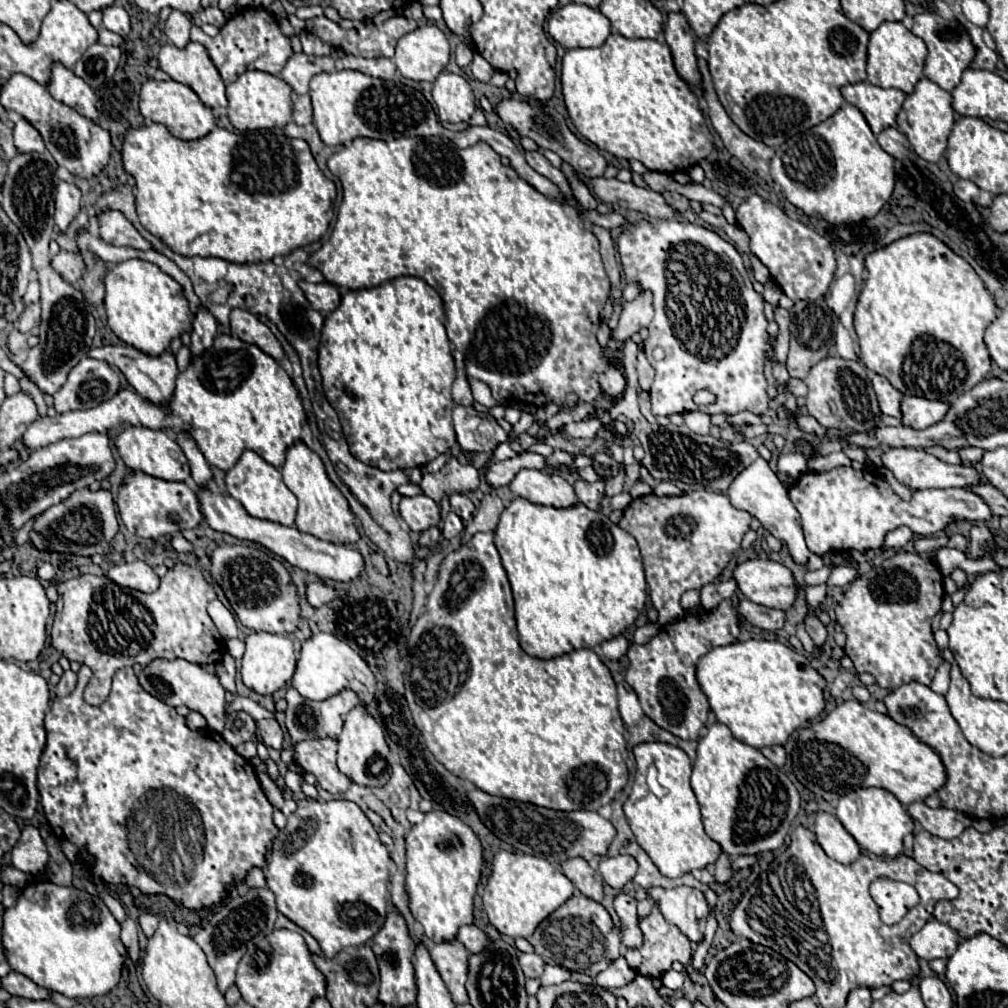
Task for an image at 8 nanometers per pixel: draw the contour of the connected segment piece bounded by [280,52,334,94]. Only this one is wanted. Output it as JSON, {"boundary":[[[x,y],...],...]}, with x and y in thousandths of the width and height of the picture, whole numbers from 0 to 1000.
{"boundary":[[[290,54],[278,77],[290,87],[292,93],[306,93],[306,81],[310,75],[319,71],[331,71],[331,60],[327,56],[306,56],[306,54]]]}

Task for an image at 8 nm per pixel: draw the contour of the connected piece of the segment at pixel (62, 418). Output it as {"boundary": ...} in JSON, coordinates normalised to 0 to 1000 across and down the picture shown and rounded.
{"boundary":[[[218,331],[212,335],[210,343],[202,347],[198,353],[188,353],[187,365],[179,369],[175,375],[173,393],[167,401],[151,401],[149,397],[141,395],[137,389],[121,385],[111,397],[105,397],[95,405],[56,411],[54,415],[38,413],[22,431],[22,438],[30,446],[36,446],[63,435],[77,435],[87,429],[115,429],[119,427],[119,423],[145,423],[149,427],[187,429],[194,438],[196,446],[206,456],[206,460],[222,468],[236,458],[242,446],[252,446],[270,462],[280,464],[280,458],[284,454],[284,442],[290,442],[292,438],[298,437],[302,417],[304,417],[304,409],[300,405],[300,397],[288,373],[282,369],[282,365],[270,353],[260,349],[254,341],[240,339],[238,335],[228,331]]]}

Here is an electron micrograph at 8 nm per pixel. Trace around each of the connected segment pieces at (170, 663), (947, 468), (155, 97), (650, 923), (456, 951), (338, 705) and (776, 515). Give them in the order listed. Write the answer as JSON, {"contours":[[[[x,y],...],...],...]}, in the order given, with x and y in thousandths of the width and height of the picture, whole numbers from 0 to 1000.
{"contours":[[[[155,653],[141,663],[141,667],[137,669],[137,677],[145,687],[149,687],[151,690],[155,690],[157,694],[161,694],[169,700],[187,700],[188,704],[198,706],[204,712],[206,722],[210,722],[212,726],[222,724],[222,714],[224,714],[222,683],[216,677],[216,673],[212,669],[204,667],[200,661],[179,655],[179,653],[175,653],[175,655]]],[[[881,444],[875,450],[875,458],[881,466],[887,468],[889,476],[903,486],[921,486],[921,484],[944,484],[944,482],[966,482],[972,480],[972,470],[964,460],[938,460],[929,452],[921,450],[915,444]]],[[[147,79],[139,89],[137,107],[145,119],[149,117],[151,121],[163,123],[169,129],[169,133],[179,139],[196,139],[214,127],[210,109],[198,101],[198,97],[194,95],[194,91],[190,87],[187,87],[179,81],[173,81],[173,79],[165,79],[165,81]]],[[[647,899],[647,907],[643,909],[643,911],[637,911],[635,913],[635,923],[637,923],[637,927],[639,927],[639,937],[637,937],[637,940],[633,940],[633,942],[619,942],[619,950],[621,950],[621,954],[623,954],[623,958],[629,962],[629,964],[633,964],[633,966],[641,966],[641,968],[657,968],[657,966],[661,966],[663,962],[665,962],[665,958],[667,958],[667,954],[677,954],[679,958],[681,956],[685,956],[685,952],[687,952],[687,940],[685,940],[685,933],[671,921],[671,919],[665,919],[659,911],[657,911],[657,907],[655,907],[655,903],[653,903],[653,899]]],[[[452,931],[435,935],[435,937],[429,938],[427,948],[429,948],[444,984],[448,986],[448,992],[452,996],[464,994],[464,986],[462,986],[462,980],[460,980],[462,968],[464,968],[464,962],[462,962],[464,944],[462,944],[460,937],[454,935]]],[[[286,683],[284,685],[284,696],[286,696],[286,702],[284,702],[284,722],[288,726],[288,732],[290,732],[290,742],[286,744],[280,744],[280,754],[282,756],[290,756],[290,744],[292,744],[292,738],[296,738],[298,734],[304,734],[304,732],[319,732],[319,730],[327,730],[327,732],[335,732],[335,728],[339,726],[339,718],[341,718],[341,712],[343,708],[357,696],[357,692],[353,690],[353,687],[349,685],[337,685],[335,688],[319,694],[319,696],[312,696],[312,694],[306,694],[302,690],[298,690],[292,683]]],[[[758,454],[748,456],[742,464],[738,464],[722,482],[720,492],[724,494],[726,502],[732,506],[740,506],[744,508],[748,514],[752,514],[756,518],[756,522],[772,536],[780,538],[786,554],[792,560],[800,560],[804,546],[798,538],[798,530],[796,530],[796,522],[794,522],[794,510],[790,506],[790,502],[786,500],[786,496],[782,494],[782,486],[778,484],[778,480],[772,476],[772,472],[768,470],[768,466],[764,464],[764,460]]]]}

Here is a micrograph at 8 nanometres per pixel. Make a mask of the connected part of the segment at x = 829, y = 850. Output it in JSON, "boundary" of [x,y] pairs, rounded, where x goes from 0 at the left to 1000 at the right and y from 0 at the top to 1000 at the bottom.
{"boundary":[[[812,806],[808,819],[810,819],[808,821],[810,831],[823,851],[827,851],[835,857],[845,857],[853,849],[853,839],[837,823],[837,819],[831,815],[831,812],[827,808]]]}

